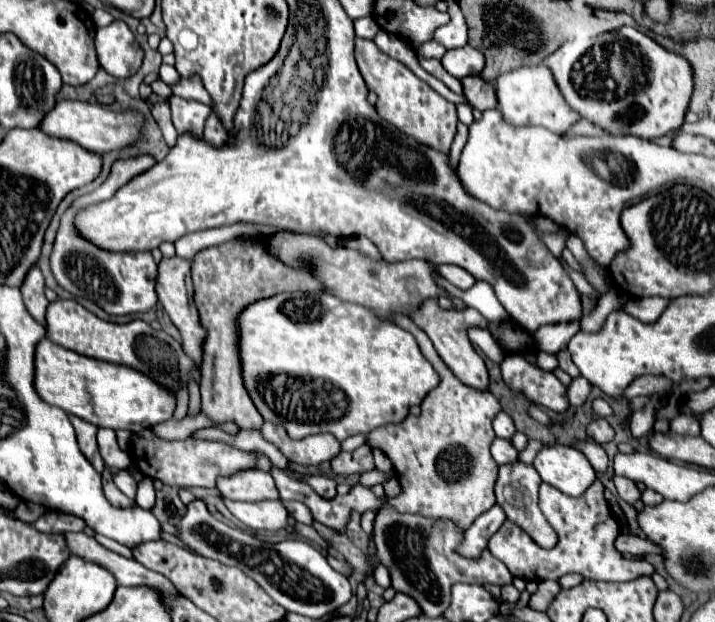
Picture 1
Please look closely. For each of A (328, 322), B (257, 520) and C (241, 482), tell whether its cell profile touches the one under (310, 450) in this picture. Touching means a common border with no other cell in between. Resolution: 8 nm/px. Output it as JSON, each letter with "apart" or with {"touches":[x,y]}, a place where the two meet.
{"A":{"touches":[304,437]},"B":"apart","C":"apart"}

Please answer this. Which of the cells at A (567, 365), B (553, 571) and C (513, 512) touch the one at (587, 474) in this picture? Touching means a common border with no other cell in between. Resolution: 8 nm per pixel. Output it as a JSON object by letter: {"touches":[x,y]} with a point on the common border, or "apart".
{"A":"apart","B":{"touches":[568,494]},"C":{"touches":[537,472]}}

